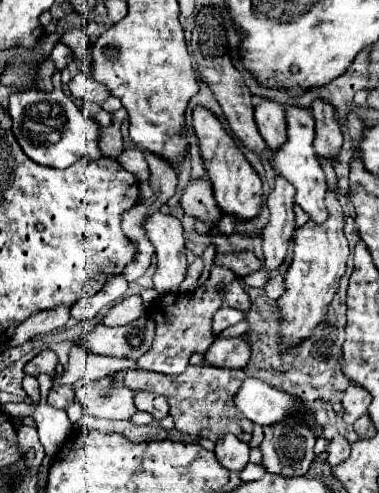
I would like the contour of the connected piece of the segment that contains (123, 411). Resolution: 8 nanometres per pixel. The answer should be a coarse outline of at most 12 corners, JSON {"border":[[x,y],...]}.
{"border":[[78,380],[74,394],[92,418],[128,420],[134,392]]}

